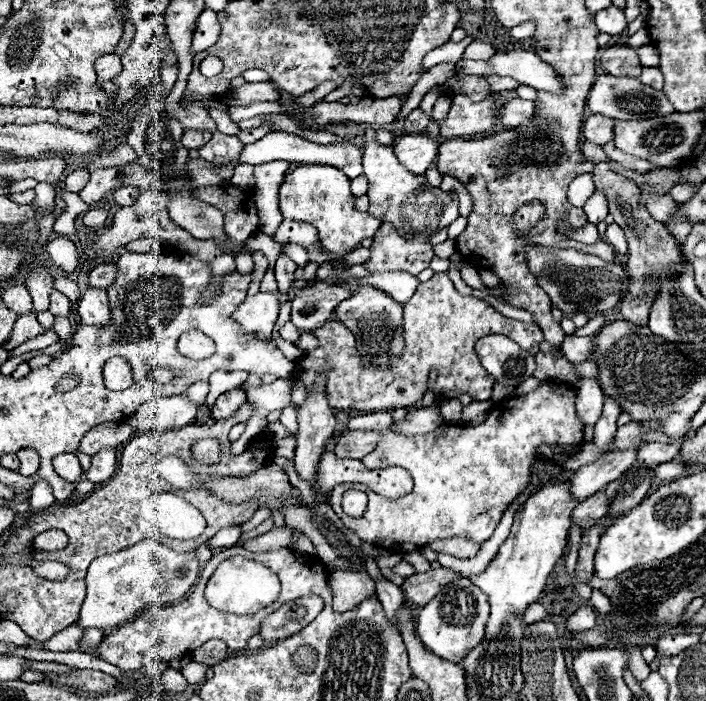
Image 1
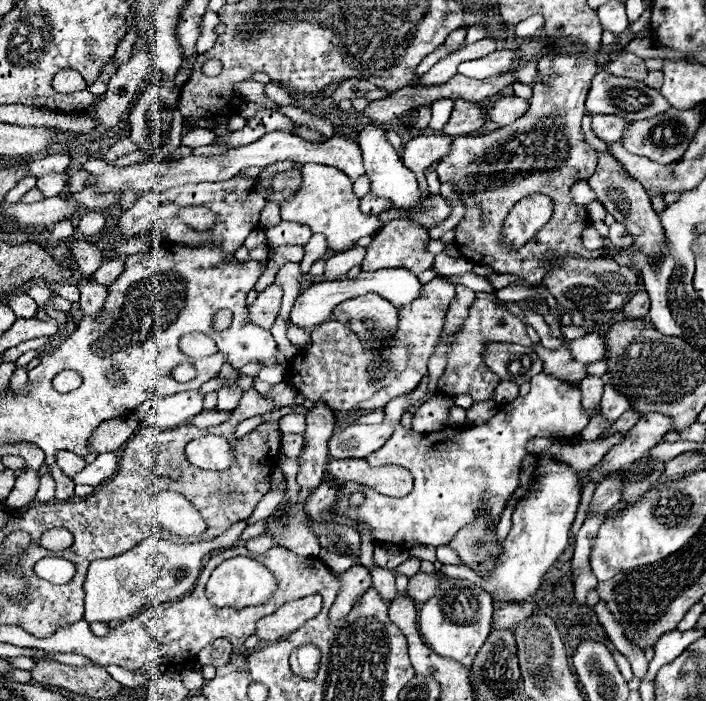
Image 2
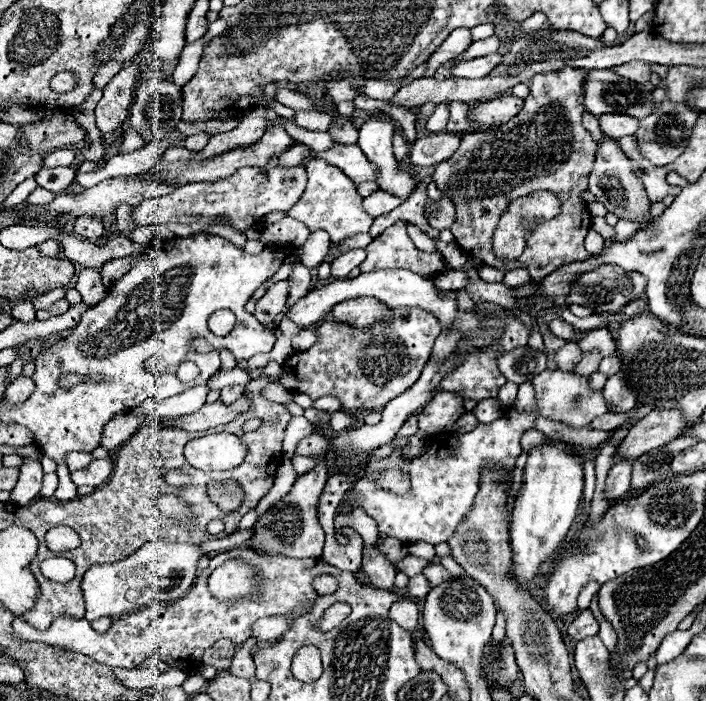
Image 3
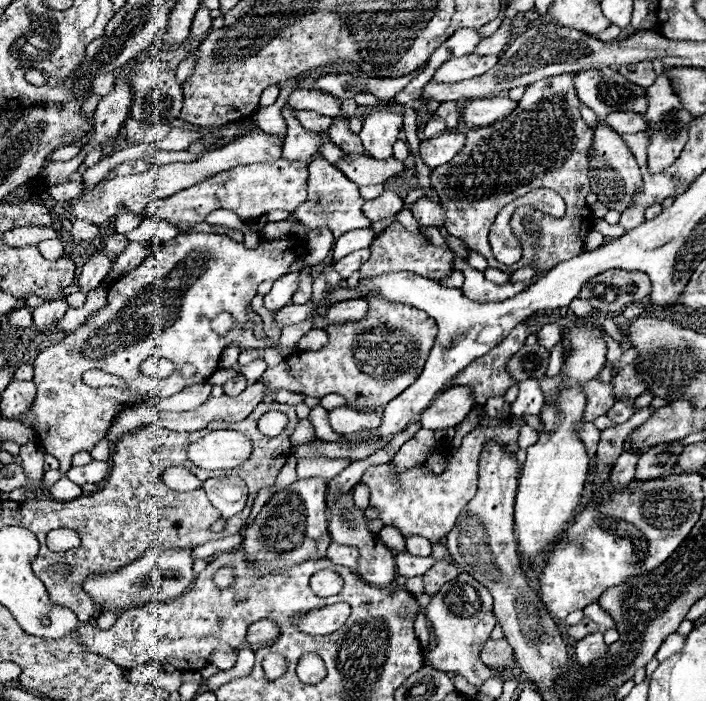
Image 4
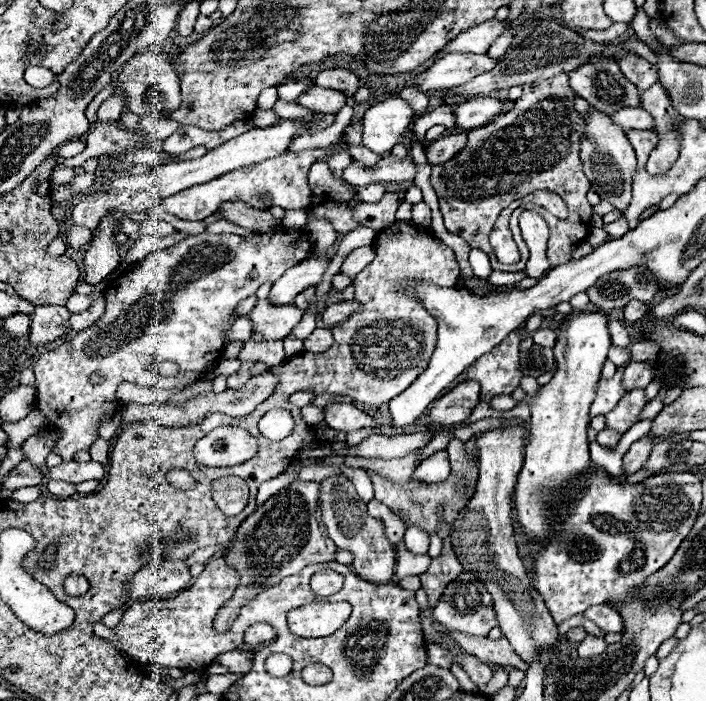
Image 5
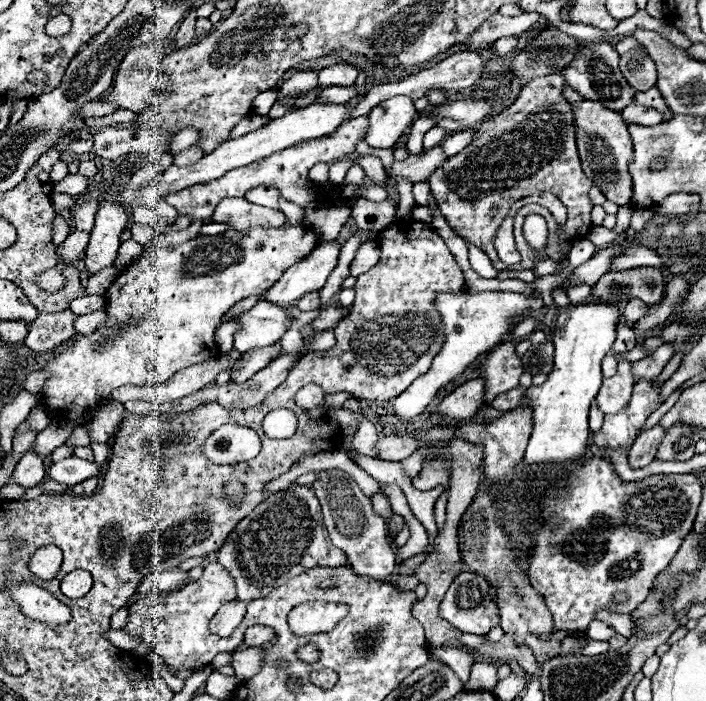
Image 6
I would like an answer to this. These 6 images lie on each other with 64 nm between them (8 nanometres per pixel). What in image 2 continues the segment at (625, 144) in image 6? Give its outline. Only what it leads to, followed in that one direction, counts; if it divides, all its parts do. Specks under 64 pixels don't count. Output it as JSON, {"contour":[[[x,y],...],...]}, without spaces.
{"contour":[[[604,152],[598,156],[596,172],[588,178],[588,184],[596,192],[598,200],[604,204],[606,212],[612,214],[618,222],[622,222],[632,232],[632,238],[634,238],[640,252],[646,252],[648,258],[662,258],[668,254],[668,246],[664,244],[664,230],[662,230],[660,218],[652,210],[646,190],[642,188],[642,184],[636,178],[632,178],[626,172],[626,168],[612,156],[612,152]]]}

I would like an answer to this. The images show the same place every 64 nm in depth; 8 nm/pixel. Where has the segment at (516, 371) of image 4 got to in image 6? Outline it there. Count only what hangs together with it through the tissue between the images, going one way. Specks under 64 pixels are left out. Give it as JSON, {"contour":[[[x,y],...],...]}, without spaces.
{"contour":[[[552,342],[532,344],[522,358],[522,366],[530,374],[548,374],[554,364],[554,346]]]}

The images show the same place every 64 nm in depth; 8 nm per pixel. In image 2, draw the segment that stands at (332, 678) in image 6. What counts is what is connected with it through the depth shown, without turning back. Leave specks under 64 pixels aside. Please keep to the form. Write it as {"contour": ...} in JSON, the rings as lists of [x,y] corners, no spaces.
{"contour":[[[313,644],[300,646],[292,652],[290,659],[292,672],[304,680],[312,680],[320,668],[320,650]]]}

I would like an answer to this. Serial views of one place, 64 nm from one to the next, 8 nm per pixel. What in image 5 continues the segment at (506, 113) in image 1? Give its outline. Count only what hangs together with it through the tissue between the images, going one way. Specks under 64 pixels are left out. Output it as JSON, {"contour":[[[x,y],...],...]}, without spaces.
{"contour":[[[472,98],[466,100],[462,104],[456,104],[452,114],[456,120],[456,128],[478,128],[482,124],[490,124],[494,120],[494,116],[504,112],[504,102],[496,100],[496,98]]]}

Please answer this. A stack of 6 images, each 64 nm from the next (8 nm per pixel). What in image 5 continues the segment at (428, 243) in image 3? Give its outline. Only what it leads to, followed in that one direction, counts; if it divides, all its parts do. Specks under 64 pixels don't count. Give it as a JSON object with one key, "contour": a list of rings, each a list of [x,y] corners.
{"contour":[[[402,200],[398,210],[396,210],[396,220],[398,222],[406,222],[406,224],[412,224],[412,204]]]}

